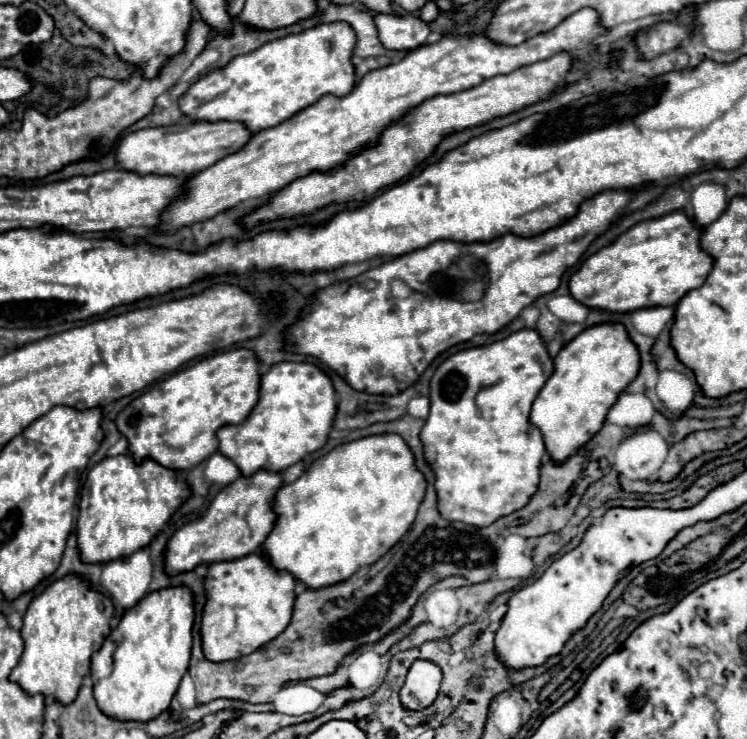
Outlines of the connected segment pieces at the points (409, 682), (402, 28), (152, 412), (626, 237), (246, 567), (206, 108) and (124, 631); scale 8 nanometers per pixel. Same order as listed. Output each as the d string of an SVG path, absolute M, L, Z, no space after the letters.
M415 660L399 692L401 704L409 710L423 710L433 704L441 686L441 668L429 660Z
M377 14L375 26L379 30L379 40L389 50L415 50L427 42L429 26L415 16L393 16Z
M237 348L237 350L215 354L211 358L203 358L193 366L179 370L169 378L157 382L143 396L135 398L117 416L117 428L129 440L129 452L137 462L141 462L143 458L153 458L165 468L189 470L217 450L219 444L217 444L215 432L221 426L241 424L249 416L251 408L257 404L257 398L259 398L259 380L261 380L259 358L253 350Z
M677 210L667 216L639 222L611 246L599 250L571 276L571 296L587 308L633 312L649 306L677 304L689 290L699 288L713 268L713 256L703 252L699 240L703 226Z
M253 552L237 560L213 562L209 566L209 580L205 576L207 604L201 620L203 654L211 662L235 660L279 636L293 616L295 584L295 576L273 568L263 552Z
M347 22L319 24L301 34L273 40L255 52L237 56L225 66L203 74L179 98L179 110L189 120L231 120L247 124L251 132L261 132L277 126L281 114L283 120L287 120L305 106L315 104L325 94L347 96L355 84L351 64L353 48L355 32Z
M187 586L155 590L129 608L91 660L91 678L99 708L117 720L139 722L157 718L167 710L187 672L193 622L195 602Z

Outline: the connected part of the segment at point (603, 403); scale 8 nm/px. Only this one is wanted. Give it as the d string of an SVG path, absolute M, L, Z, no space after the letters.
M621 322L589 326L561 348L561 352L555 356L555 370L551 378L545 382L539 396L535 398L529 418L531 424L541 430L545 448L555 462L563 462L565 458L575 454L577 448L589 442L601 430L607 410L615 404L615 400L627 388L627 384L631 384L635 372L639 372L639 352L635 352L635 344L631 344L631 338L627 336L627 330Z

